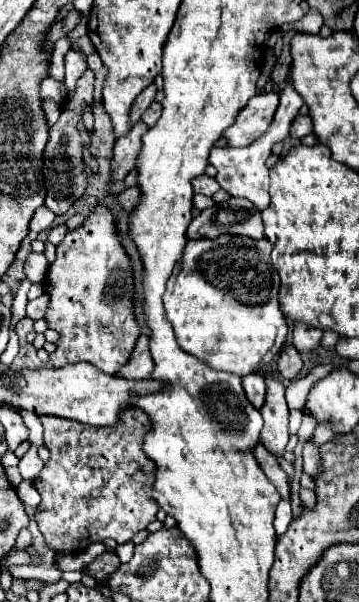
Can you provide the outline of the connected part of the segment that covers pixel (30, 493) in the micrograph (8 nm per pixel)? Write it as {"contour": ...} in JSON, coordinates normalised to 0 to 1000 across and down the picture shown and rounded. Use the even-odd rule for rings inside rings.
{"contour":[[[61,797],[61,801],[56,801],[56,807],[45,811],[45,817],[50,817],[56,831],[61,831],[72,841],[100,844],[100,841],[111,837],[111,821],[106,821],[106,817],[100,817],[100,811],[89,807],[89,801]]]}

